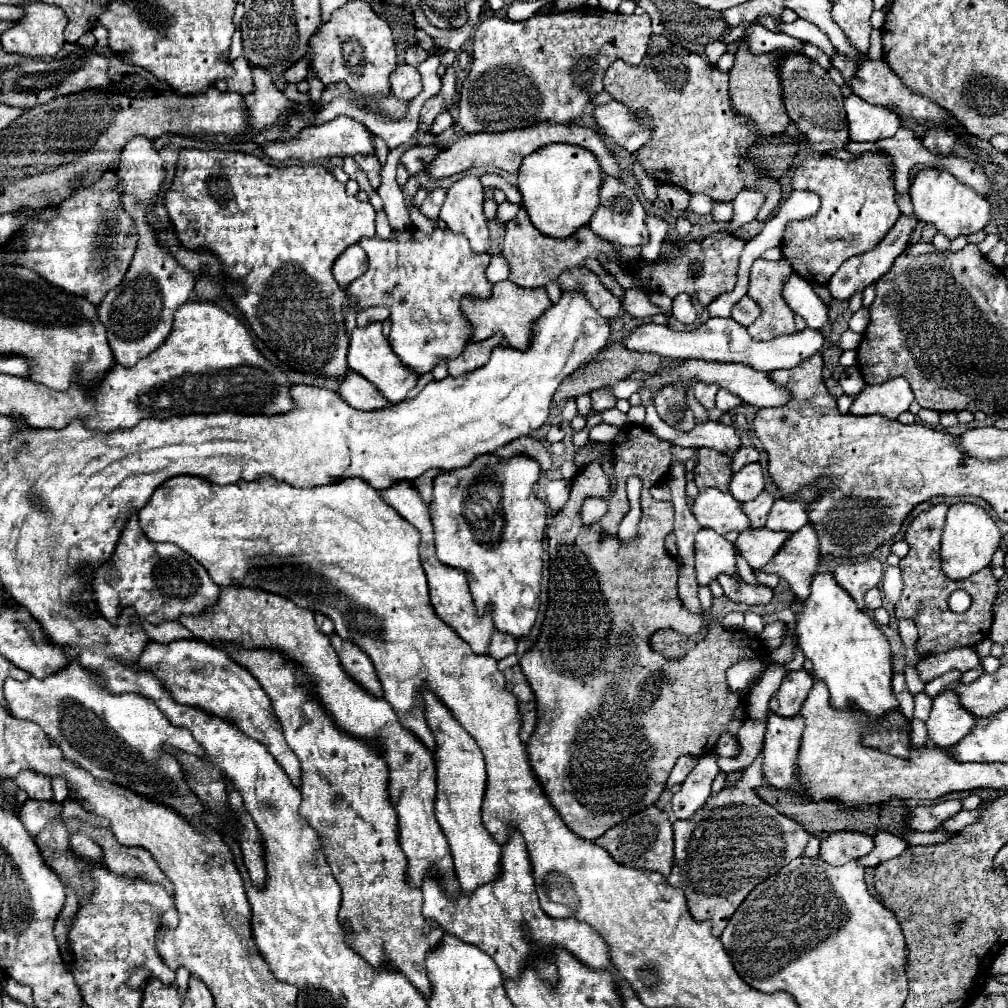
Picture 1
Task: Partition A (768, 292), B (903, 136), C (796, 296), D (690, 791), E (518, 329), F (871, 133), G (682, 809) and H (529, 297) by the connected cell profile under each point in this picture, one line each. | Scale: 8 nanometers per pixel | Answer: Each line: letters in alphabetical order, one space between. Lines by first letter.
A
B
C
D G
E H
F

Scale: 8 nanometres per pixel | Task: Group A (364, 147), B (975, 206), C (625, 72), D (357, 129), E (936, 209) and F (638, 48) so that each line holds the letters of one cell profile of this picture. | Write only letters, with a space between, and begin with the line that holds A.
A D
B E
C
F

